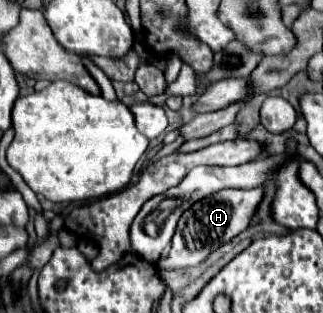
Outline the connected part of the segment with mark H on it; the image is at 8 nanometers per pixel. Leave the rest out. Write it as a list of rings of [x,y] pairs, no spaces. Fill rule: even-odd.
[[[255,187],[255,189],[247,189],[247,191],[223,189],[223,191],[213,193],[211,197],[205,197],[203,201],[197,201],[179,219],[177,231],[175,231],[173,241],[171,241],[173,245],[171,245],[167,263],[173,269],[191,267],[191,265],[203,263],[215,249],[219,249],[221,245],[229,243],[233,237],[237,237],[241,231],[247,229],[249,219],[253,217],[261,197],[263,197],[263,189]]]

